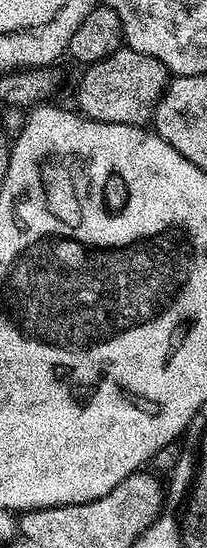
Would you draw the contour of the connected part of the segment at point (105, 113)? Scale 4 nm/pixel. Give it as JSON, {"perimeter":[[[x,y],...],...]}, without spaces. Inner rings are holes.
{"perimeter":[[[121,47],[116,54],[108,54],[100,62],[85,69],[78,84],[77,111],[96,122],[133,124],[142,126],[153,117],[158,99],[166,91],[168,73],[166,67],[148,54],[140,54],[128,47]]]}

